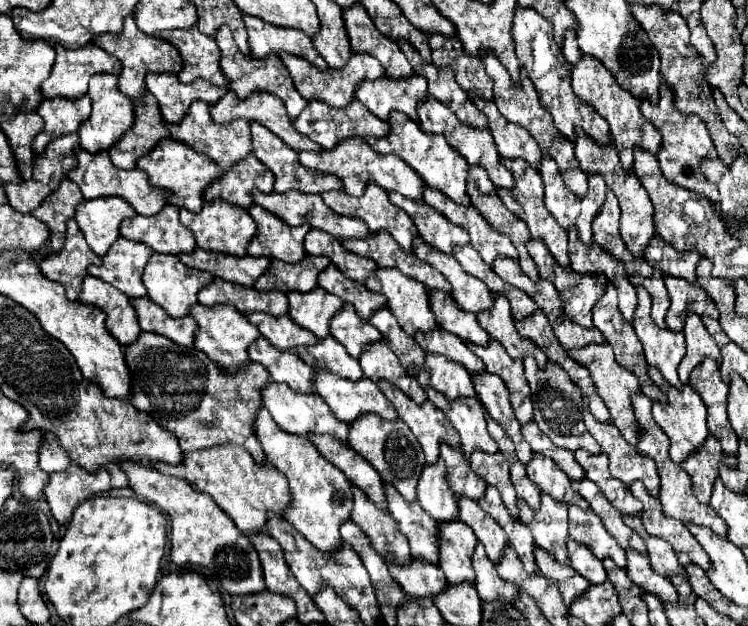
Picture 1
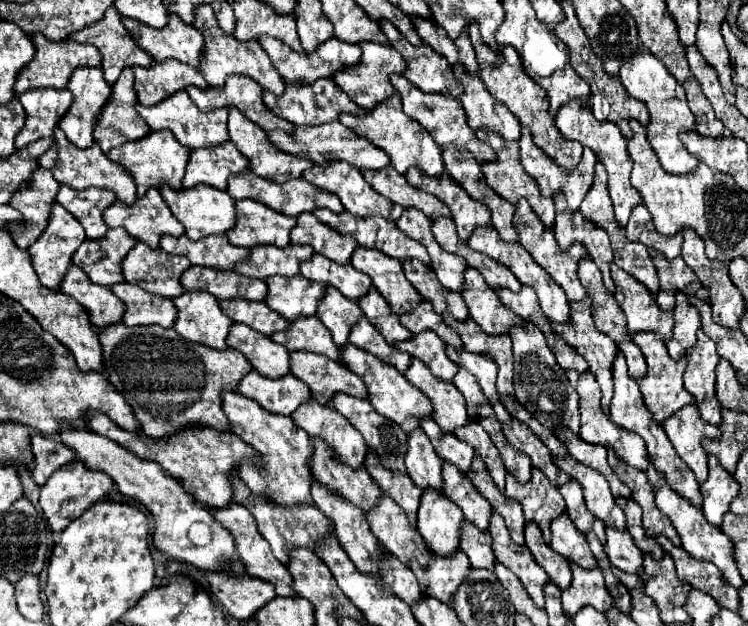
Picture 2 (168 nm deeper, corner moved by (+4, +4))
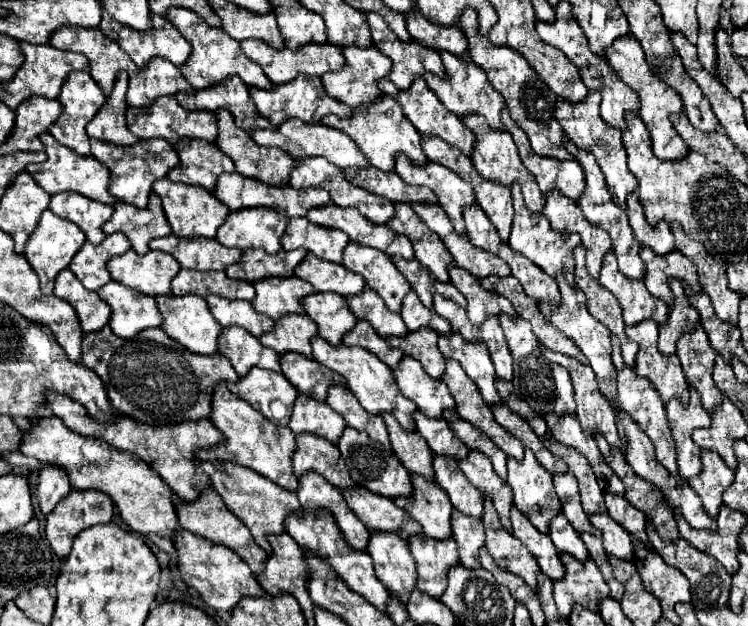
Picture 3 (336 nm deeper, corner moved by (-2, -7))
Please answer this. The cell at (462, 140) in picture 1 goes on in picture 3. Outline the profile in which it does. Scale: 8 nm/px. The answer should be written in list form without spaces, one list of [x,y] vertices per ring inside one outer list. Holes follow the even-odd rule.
[[[388,78],[386,80],[380,80],[378,82],[378,88],[382,88],[384,94],[392,96],[402,106],[402,112],[404,112],[406,120],[410,120],[414,124],[414,128],[422,136],[440,136],[444,142],[456,146],[460,152],[464,152],[466,156],[470,156],[470,152],[474,148],[474,132],[462,120],[458,120],[458,116],[454,116],[454,112],[450,112],[450,110],[444,108],[444,104],[438,100],[438,96],[428,88],[428,84],[424,82],[424,78],[414,80],[412,88],[408,88],[406,92],[398,90]]]

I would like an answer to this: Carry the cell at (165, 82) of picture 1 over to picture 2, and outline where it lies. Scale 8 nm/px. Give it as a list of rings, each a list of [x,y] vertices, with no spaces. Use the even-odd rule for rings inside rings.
[[[162,61],[154,63],[148,69],[136,67],[132,71],[136,75],[134,85],[138,93],[138,103],[142,105],[158,105],[164,97],[170,97],[172,93],[186,89],[190,83],[194,83],[194,79],[186,75],[200,75],[180,61]]]

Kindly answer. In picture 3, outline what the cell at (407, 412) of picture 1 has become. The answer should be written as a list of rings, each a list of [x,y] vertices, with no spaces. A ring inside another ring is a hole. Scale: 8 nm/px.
[[[318,336],[312,340],[312,356],[314,356],[314,360],[320,362],[322,366],[332,368],[334,372],[338,372],[338,374],[346,380],[346,386],[354,392],[354,396],[358,398],[358,402],[360,402],[370,414],[384,414],[384,412],[390,412],[390,414],[396,416],[396,420],[400,422],[402,428],[406,428],[408,432],[414,430],[414,418],[412,418],[412,414],[418,410],[418,406],[416,406],[412,400],[404,398],[404,396],[398,392],[390,368],[388,368],[378,356],[374,356],[372,352],[362,350],[362,348],[358,348],[358,346],[344,346],[344,344],[332,346],[332,344],[328,344],[326,340],[322,340],[322,338],[318,338]]]

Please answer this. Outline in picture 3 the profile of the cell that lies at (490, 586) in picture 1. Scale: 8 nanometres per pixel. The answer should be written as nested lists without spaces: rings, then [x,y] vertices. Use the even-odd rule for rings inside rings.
[[[452,510],[452,538],[458,544],[460,564],[466,568],[480,568],[478,550],[484,546],[484,524],[480,518],[466,516]]]

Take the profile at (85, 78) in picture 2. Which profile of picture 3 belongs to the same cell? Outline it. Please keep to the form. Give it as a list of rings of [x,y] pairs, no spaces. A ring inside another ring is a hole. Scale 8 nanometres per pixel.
[[[80,70],[80,72],[70,72],[70,76],[66,78],[66,84],[62,84],[60,94],[58,94],[56,100],[62,104],[62,114],[58,116],[56,124],[52,124],[48,128],[48,134],[52,134],[62,146],[66,146],[66,148],[70,148],[70,150],[74,150],[74,152],[78,152],[82,156],[90,156],[86,124],[102,108],[102,104],[106,102],[106,96],[98,88],[98,84],[90,78],[90,74],[86,70]]]

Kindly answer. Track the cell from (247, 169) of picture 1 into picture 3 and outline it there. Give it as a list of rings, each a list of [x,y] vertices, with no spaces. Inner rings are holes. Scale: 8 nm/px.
[[[180,140],[174,144],[180,164],[170,172],[172,182],[202,186],[212,190],[222,172],[234,172],[234,162],[212,142]]]

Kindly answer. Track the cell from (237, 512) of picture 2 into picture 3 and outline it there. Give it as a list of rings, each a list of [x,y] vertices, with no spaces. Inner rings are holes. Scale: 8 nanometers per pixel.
[[[214,488],[202,490],[200,498],[196,498],[194,502],[178,502],[178,524],[180,524],[180,528],[190,530],[192,534],[198,534],[206,540],[224,544],[226,548],[234,550],[246,564],[250,564],[250,570],[254,572],[254,576],[258,576],[264,570],[262,566],[266,560],[266,552],[262,548],[258,548],[258,544],[250,536],[250,530],[244,524],[240,524],[240,520],[232,516],[232,512],[228,512],[228,508],[220,500],[220,496],[214,492]]]

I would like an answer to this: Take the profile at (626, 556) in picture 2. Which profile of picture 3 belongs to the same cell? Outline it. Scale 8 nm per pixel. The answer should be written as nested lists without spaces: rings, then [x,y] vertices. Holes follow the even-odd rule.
[[[608,514],[590,516],[590,522],[592,522],[594,528],[598,528],[602,532],[606,554],[612,554],[612,556],[622,558],[622,560],[634,558],[632,538],[630,538],[630,534],[618,522],[614,522]]]

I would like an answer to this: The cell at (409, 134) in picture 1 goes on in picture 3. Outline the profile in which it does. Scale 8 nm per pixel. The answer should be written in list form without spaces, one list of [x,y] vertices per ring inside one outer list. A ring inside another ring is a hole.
[[[382,96],[382,100],[376,100],[374,104],[370,104],[370,108],[366,108],[366,112],[354,112],[350,118],[338,118],[338,116],[326,116],[322,118],[322,124],[336,128],[344,134],[348,134],[354,144],[358,144],[358,148],[362,150],[362,154],[366,156],[366,160],[382,170],[394,170],[394,156],[396,154],[406,154],[410,158],[410,162],[414,164],[426,164],[426,154],[420,146],[420,134],[418,130],[404,118],[402,108],[398,102],[394,102],[394,98],[390,96]]]

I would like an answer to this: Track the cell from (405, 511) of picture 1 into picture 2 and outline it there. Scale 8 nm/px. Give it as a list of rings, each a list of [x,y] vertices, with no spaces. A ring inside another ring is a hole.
[[[372,449],[366,455],[364,467],[366,465],[368,465],[366,471],[376,481],[376,485],[380,485],[382,493],[388,495],[392,501],[396,501],[404,509],[410,525],[416,529],[416,513],[418,513],[418,507],[420,507],[422,491],[416,489],[416,485],[412,485],[410,477],[404,477],[402,473],[392,473],[392,471],[384,469]]]

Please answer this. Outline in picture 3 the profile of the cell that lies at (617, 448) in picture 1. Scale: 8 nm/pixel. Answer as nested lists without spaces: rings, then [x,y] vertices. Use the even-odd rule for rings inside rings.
[[[542,348],[542,356],[546,356],[550,362],[564,366],[568,370],[570,378],[574,380],[576,414],[578,414],[584,430],[602,432],[610,446],[624,450],[626,442],[618,436],[614,410],[612,410],[610,402],[598,390],[598,382],[596,382],[592,368],[570,356],[562,356],[560,352],[550,352],[548,348]]]

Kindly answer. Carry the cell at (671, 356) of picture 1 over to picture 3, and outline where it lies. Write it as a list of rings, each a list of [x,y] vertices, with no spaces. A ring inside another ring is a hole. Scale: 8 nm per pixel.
[[[612,250],[604,256],[598,282],[616,296],[626,324],[632,326],[632,324],[638,324],[638,322],[650,320],[650,318],[656,320],[658,324],[666,322],[668,304],[650,296],[650,292],[646,292],[646,286],[642,284],[642,280],[630,280],[626,276],[622,276]]]

